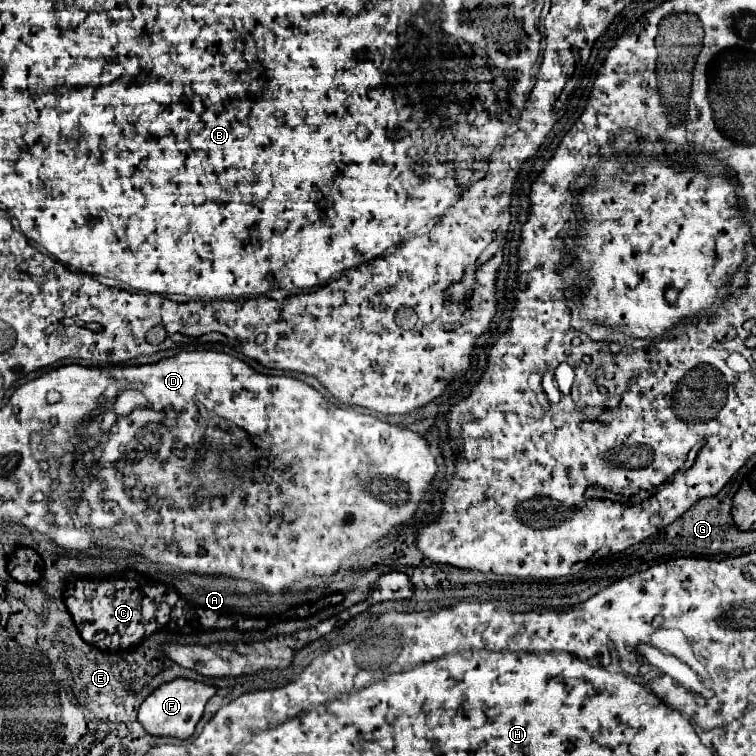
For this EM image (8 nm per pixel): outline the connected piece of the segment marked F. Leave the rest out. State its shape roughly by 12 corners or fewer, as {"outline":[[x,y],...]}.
{"outline":[[166,682],[142,702],[152,736],[188,740],[216,688]]}

